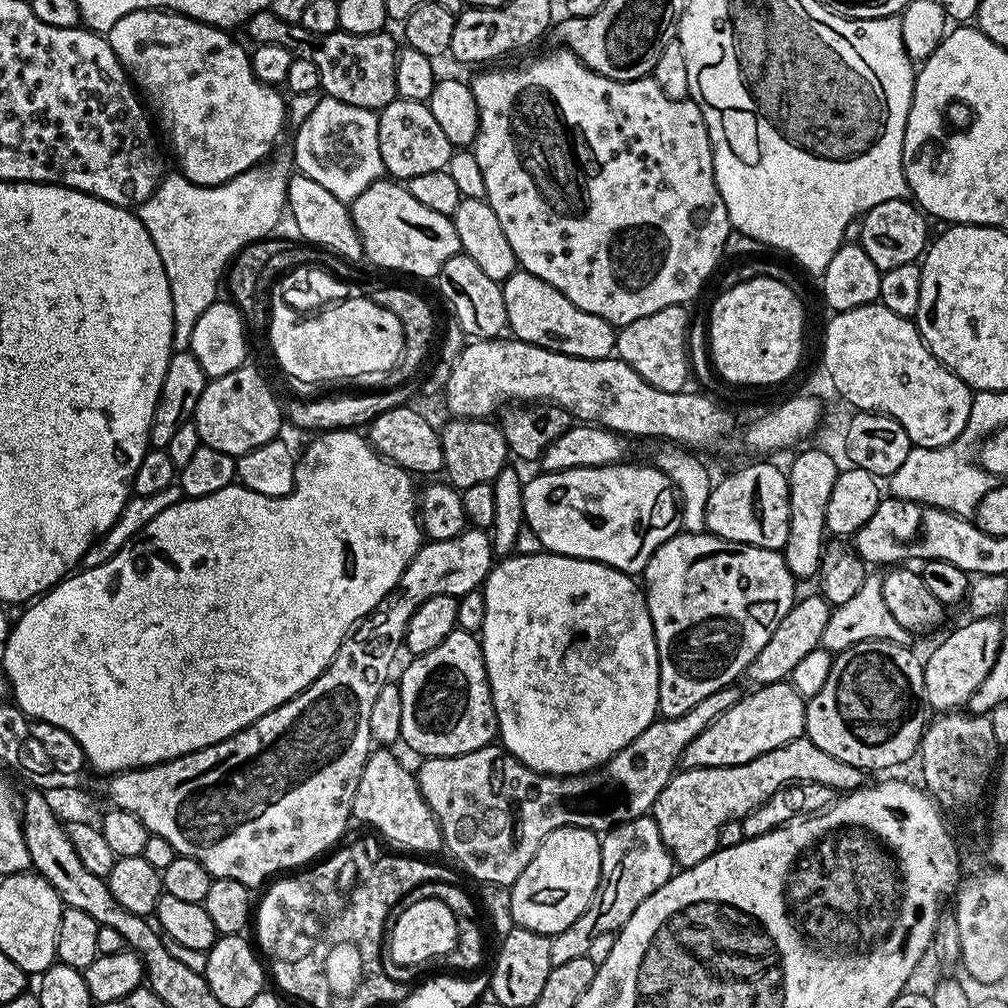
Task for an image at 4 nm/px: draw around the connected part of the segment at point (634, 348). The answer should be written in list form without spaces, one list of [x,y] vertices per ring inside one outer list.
[[[671,304],[646,318],[623,325],[616,333],[615,355],[631,366],[650,386],[667,392],[685,391],[688,380],[688,311],[682,304]]]

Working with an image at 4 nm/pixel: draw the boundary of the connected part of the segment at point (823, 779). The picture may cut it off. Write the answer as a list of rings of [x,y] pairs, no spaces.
[[[801,738],[738,766],[677,771],[662,794],[658,794],[650,815],[673,861],[681,869],[692,868],[720,848],[720,831],[726,822],[743,820],[746,814],[762,806],[774,790],[809,780],[830,786],[833,790],[855,790],[865,783],[864,776],[861,769],[826,754],[826,750],[818,750],[812,740]]]

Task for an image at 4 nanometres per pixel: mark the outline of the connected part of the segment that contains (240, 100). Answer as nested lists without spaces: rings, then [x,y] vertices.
[[[142,10],[142,11],[141,11],[141,12],[131,12],[131,13],[130,13],[130,14],[126,14],[126,18],[118,18],[118,22],[114,22],[114,26],[113,26],[113,27],[112,27],[112,29],[110,29],[110,31],[108,31],[108,32],[107,32],[107,33],[106,33],[106,39],[107,39],[107,42],[108,42],[108,44],[109,44],[109,46],[110,46],[110,47],[112,47],[112,49],[113,49],[113,50],[114,50],[114,54],[115,54],[115,55],[116,55],[116,57],[118,57],[118,58],[119,58],[119,60],[120,60],[120,64],[121,64],[121,65],[122,65],[122,67],[124,67],[124,70],[125,70],[125,72],[127,72],[127,73],[128,73],[128,75],[129,75],[129,77],[130,77],[130,79],[131,79],[131,81],[132,81],[132,83],[133,83],[133,85],[135,85],[135,87],[136,87],[136,88],[137,88],[137,89],[139,89],[139,91],[140,91],[140,92],[141,92],[141,93],[142,93],[142,96],[143,96],[143,99],[144,99],[144,100],[145,100],[145,101],[147,101],[147,103],[148,103],[148,104],[149,104],[149,105],[150,105],[150,108],[151,108],[151,104],[150,104],[150,103],[152,103],[152,108],[153,108],[153,109],[152,109],[152,108],[151,108],[151,111],[152,111],[152,112],[153,112],[153,113],[154,113],[154,116],[155,116],[155,112],[154,112],[154,111],[156,111],[156,116],[157,116],[157,117],[156,117],[156,116],[155,116],[155,119],[156,119],[156,120],[157,120],[157,121],[158,121],[158,124],[159,124],[159,120],[158,120],[158,119],[160,119],[160,124],[161,124],[161,125],[160,125],[160,124],[159,124],[159,127],[160,127],[160,128],[161,128],[161,129],[162,129],[162,132],[163,132],[163,128],[162,128],[162,127],[164,127],[164,132],[165,132],[165,134],[166,134],[166,135],[168,135],[168,140],[169,140],[169,142],[170,142],[170,143],[172,143],[172,148],[173,148],[173,150],[174,150],[174,151],[176,151],[176,160],[177,160],[177,162],[178,162],[178,163],[180,163],[180,168],[179,168],[179,171],[180,171],[180,172],[181,172],[181,173],[182,173],[182,175],[184,175],[184,177],[185,177],[185,178],[187,178],[187,179],[188,179],[188,180],[189,180],[189,181],[190,181],[190,182],[194,182],[194,183],[195,183],[195,184],[201,184],[201,185],[202,185],[202,186],[210,186],[210,187],[211,187],[211,188],[215,188],[215,187],[216,187],[216,185],[217,185],[217,184],[221,184],[221,183],[222,183],[222,182],[226,182],[226,181],[227,181],[227,180],[229,180],[229,179],[230,179],[230,178],[234,178],[234,177],[235,177],[235,176],[237,176],[237,175],[238,175],[238,174],[242,174],[242,173],[243,173],[243,172],[245,172],[245,171],[246,171],[246,170],[250,170],[250,169],[251,169],[251,168],[253,168],[253,167],[254,167],[254,165],[255,165],[255,164],[259,164],[259,163],[261,163],[261,162],[263,162],[263,161],[265,161],[265,160],[267,160],[267,159],[269,159],[269,156],[270,156],[270,153],[271,153],[271,152],[272,152],[272,151],[273,151],[273,149],[275,149],[275,148],[276,148],[276,147],[277,147],[277,144],[278,144],[278,141],[276,141],[276,139],[278,139],[278,138],[279,138],[279,136],[280,136],[280,135],[282,135],[282,134],[283,134],[283,132],[284,132],[284,128],[285,128],[285,129],[286,129],[286,100],[285,100],[285,97],[283,97],[283,98],[282,98],[282,97],[280,97],[280,96],[279,96],[279,94],[278,94],[278,93],[276,93],[276,92],[279,92],[279,91],[277,91],[277,89],[276,89],[276,88],[275,88],[275,87],[273,87],[273,85],[271,85],[271,84],[264,84],[264,83],[263,83],[263,82],[262,82],[262,81],[261,81],[261,80],[259,80],[259,79],[258,79],[258,78],[257,78],[257,77],[256,77],[256,75],[255,75],[255,74],[254,74],[254,70],[253,70],[253,69],[252,69],[252,61],[251,61],[251,59],[250,59],[250,52],[249,52],[249,49],[248,49],[248,48],[247,48],[247,47],[246,47],[246,48],[245,48],[245,49],[244,49],[244,48],[243,48],[243,46],[242,46],[242,45],[240,45],[240,44],[239,44],[239,42],[238,42],[238,41],[236,41],[236,40],[231,40],[231,38],[230,38],[230,37],[228,37],[228,36],[231,36],[231,35],[229,35],[229,33],[228,33],[228,32],[227,32],[227,31],[225,31],[225,29],[223,29],[223,28],[216,28],[216,27],[215,27],[215,26],[213,26],[213,25],[212,25],[212,24],[203,24],[203,23],[202,23],[202,22],[201,22],[201,20],[191,20],[191,19],[190,19],[190,18],[189,18],[189,17],[188,17],[188,16],[182,16],[182,15],[180,15],[180,13],[179,13],[179,12],[170,12],[170,11],[167,11],[167,10]]]

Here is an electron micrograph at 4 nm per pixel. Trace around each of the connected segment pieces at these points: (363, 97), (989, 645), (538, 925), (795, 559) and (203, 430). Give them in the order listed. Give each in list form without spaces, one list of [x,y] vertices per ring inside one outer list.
[[[270,10],[255,12],[246,22],[248,36],[253,45],[273,44],[287,46],[293,54],[302,58],[310,58],[314,66],[318,66],[320,87],[325,97],[332,97],[338,102],[350,106],[373,110],[385,108],[396,94],[396,57],[398,40],[388,30],[371,32],[370,34],[350,34],[337,30],[317,37],[307,35],[303,28],[288,25]]]
[[[969,619],[969,624],[956,628],[932,653],[924,665],[924,698],[929,709],[960,710],[985,681],[994,666],[1001,640],[999,619]]]
[[[559,828],[546,834],[542,846],[538,846],[538,854],[530,858],[530,866],[526,866],[526,870],[522,870],[520,877],[510,885],[513,925],[551,938],[574,923],[596,899],[600,887],[600,842],[601,837],[589,828]]]
[[[808,448],[800,452],[792,460],[792,465],[787,465],[788,497],[790,498],[790,522],[788,523],[788,537],[782,549],[786,566],[792,571],[793,576],[815,577],[820,570],[820,560],[824,557],[826,547],[826,506],[830,506],[830,490],[834,490],[834,482],[838,475],[836,460],[828,452],[820,448]]]
[[[245,366],[209,379],[202,390],[202,398],[198,398],[194,423],[201,444],[209,444],[214,450],[237,457],[277,439],[281,435],[280,416],[282,420],[282,404],[280,408],[263,374],[256,368]]]

